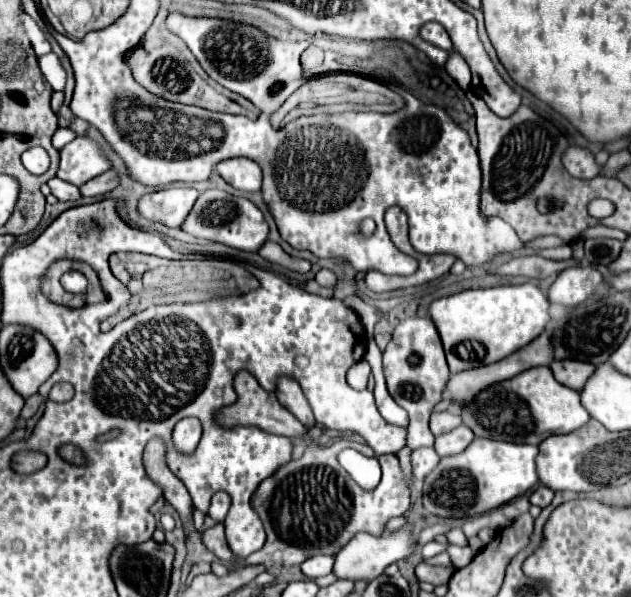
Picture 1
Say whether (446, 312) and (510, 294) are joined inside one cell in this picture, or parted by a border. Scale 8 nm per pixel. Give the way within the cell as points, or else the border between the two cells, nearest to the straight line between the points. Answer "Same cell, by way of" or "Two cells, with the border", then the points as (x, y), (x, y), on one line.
Same cell, by way of (478, 317)

